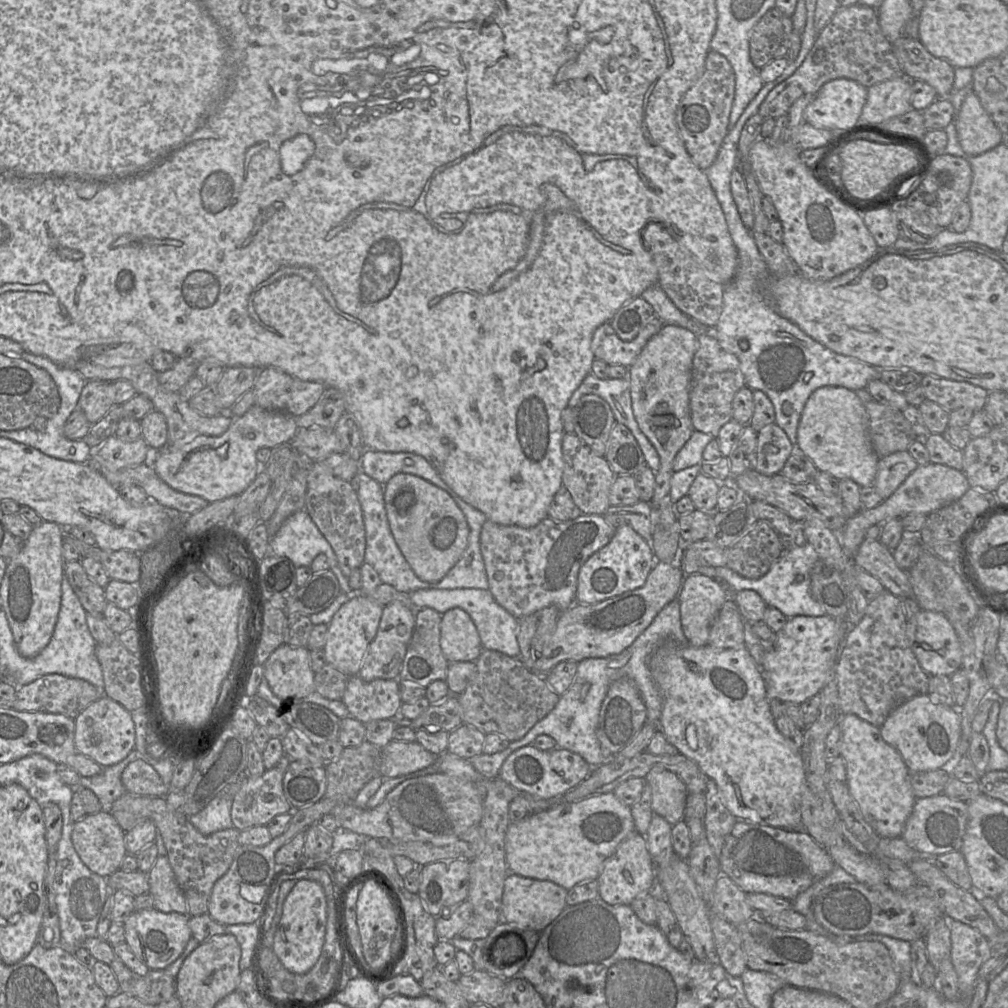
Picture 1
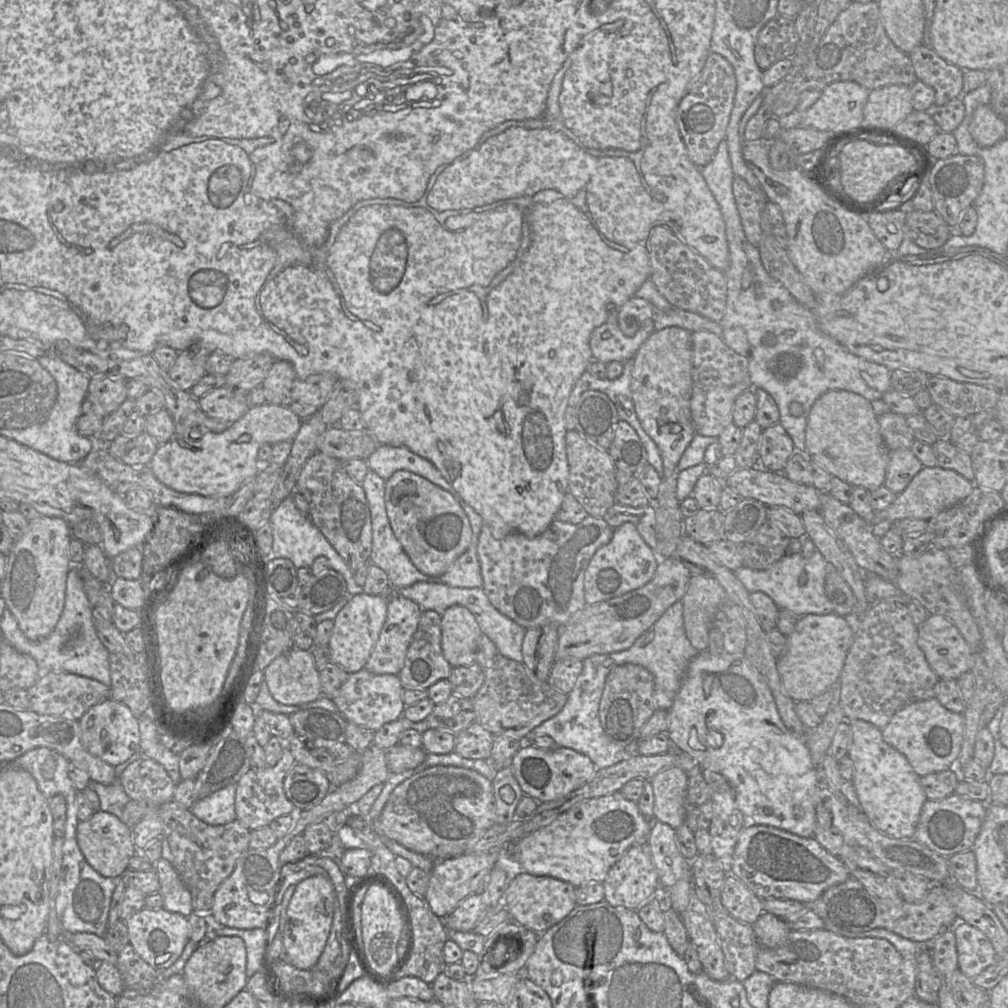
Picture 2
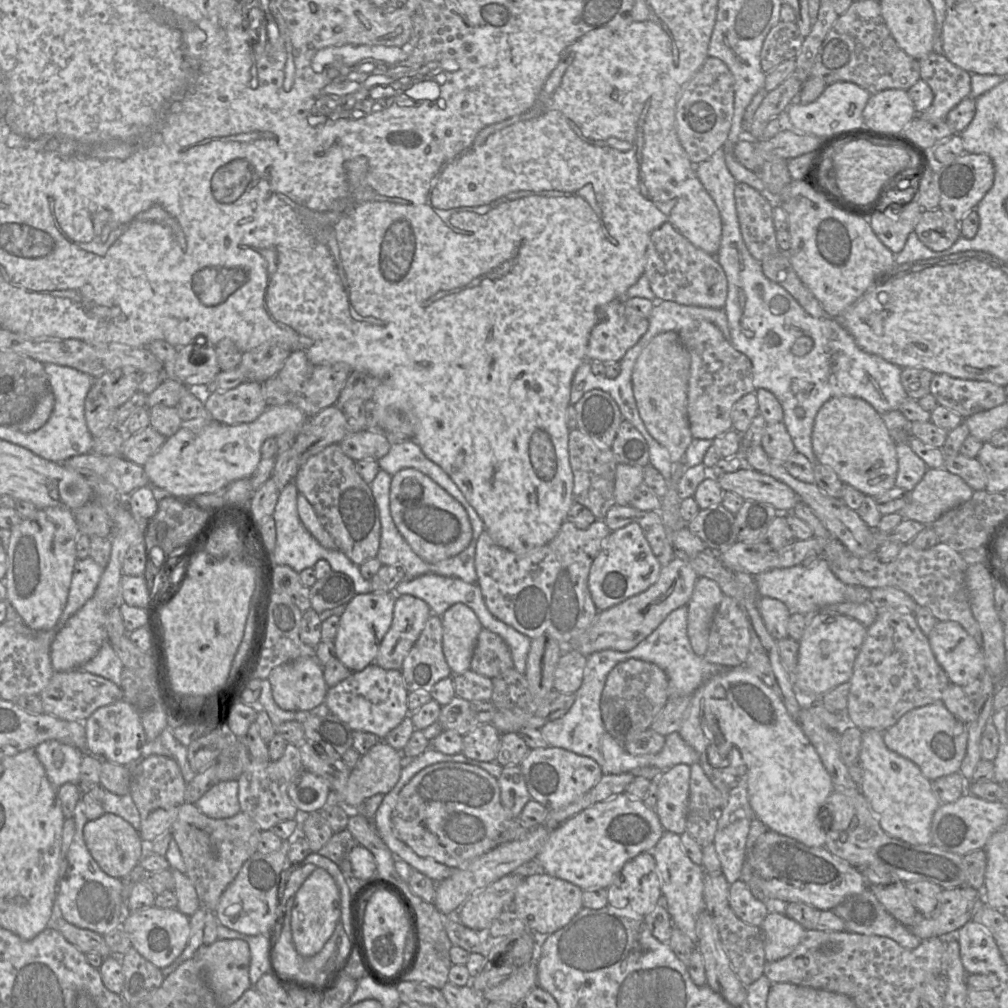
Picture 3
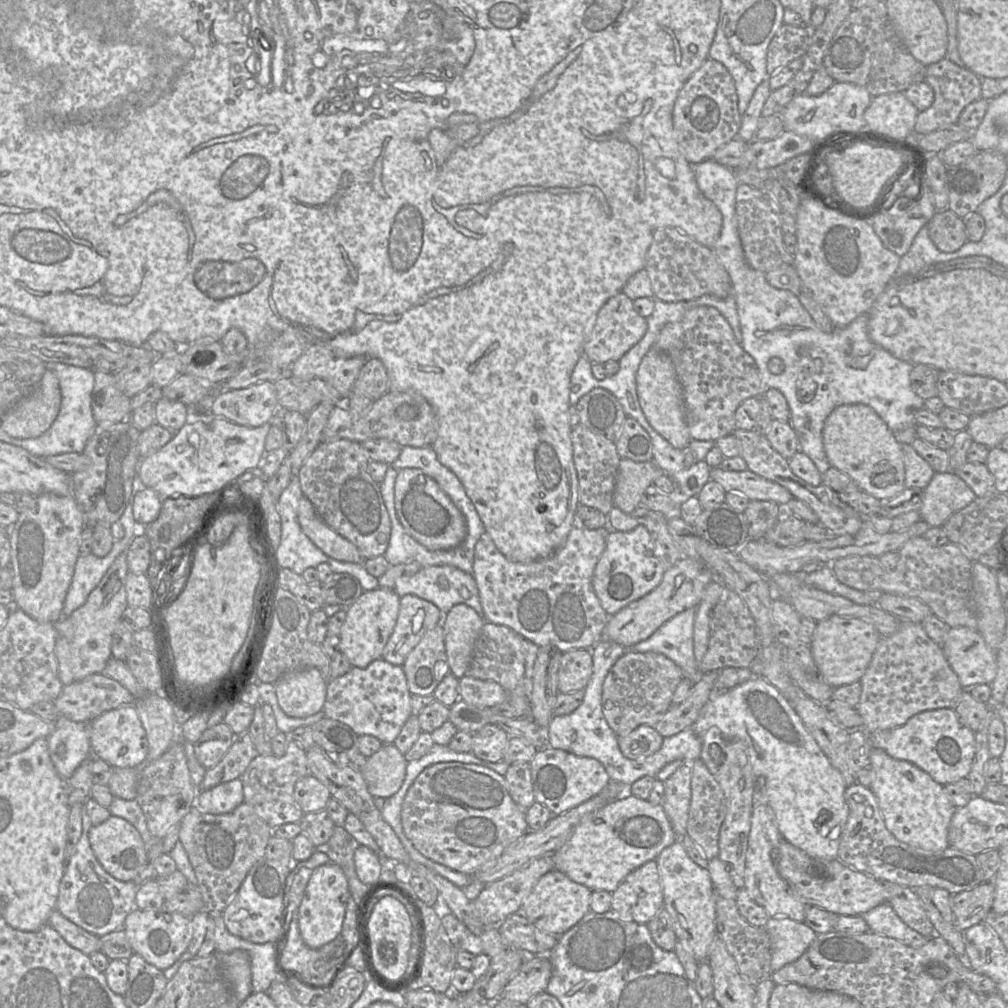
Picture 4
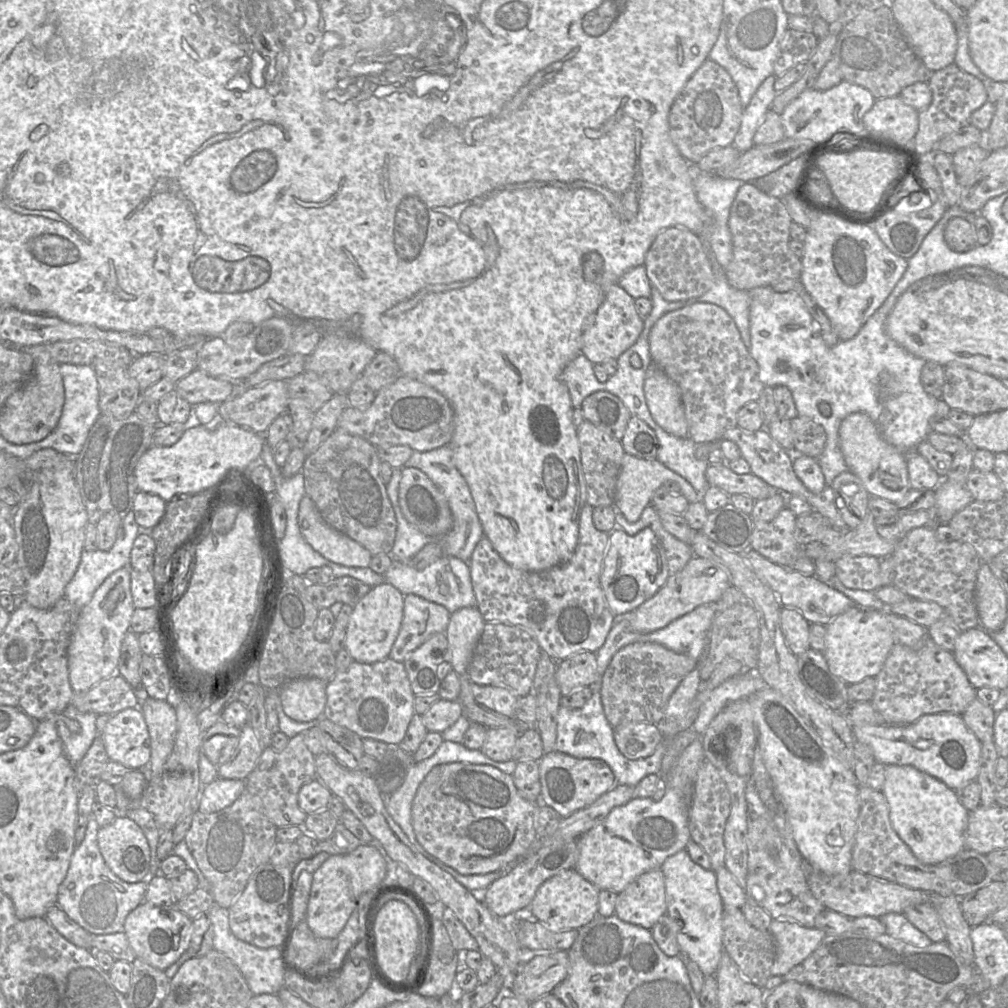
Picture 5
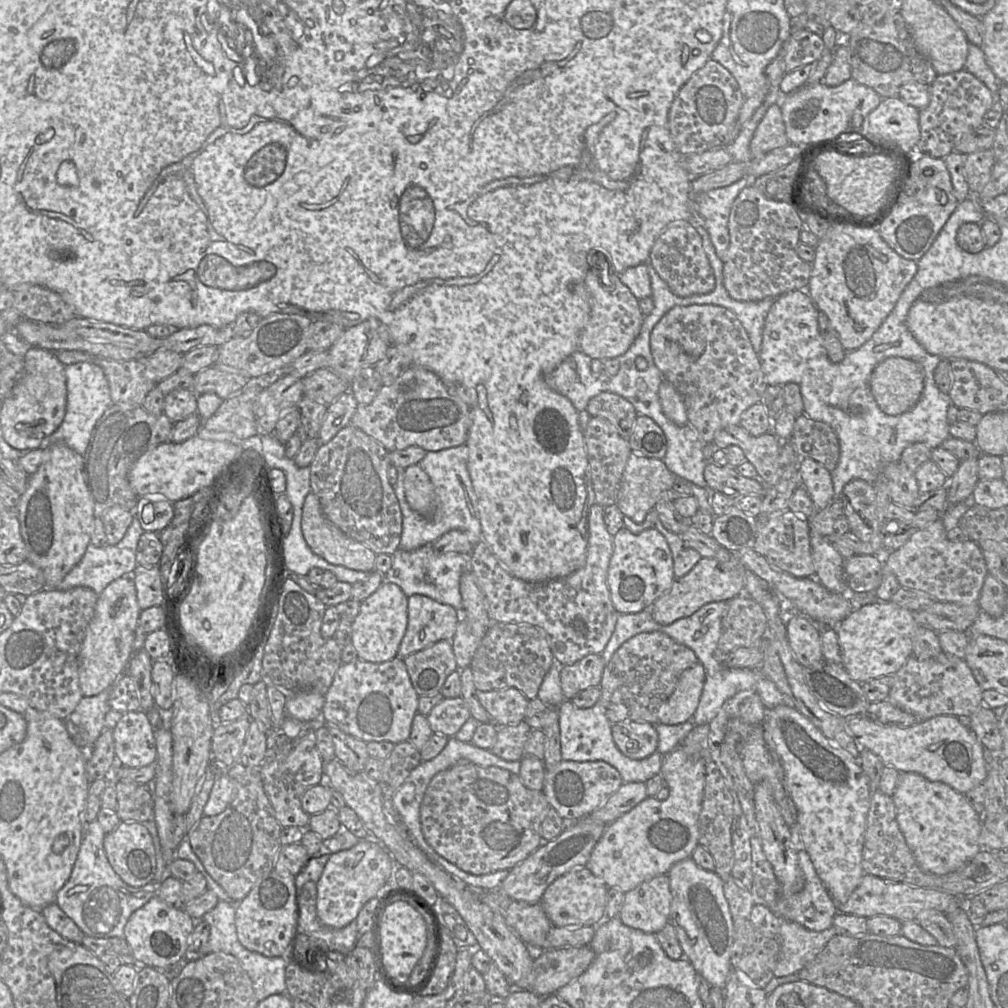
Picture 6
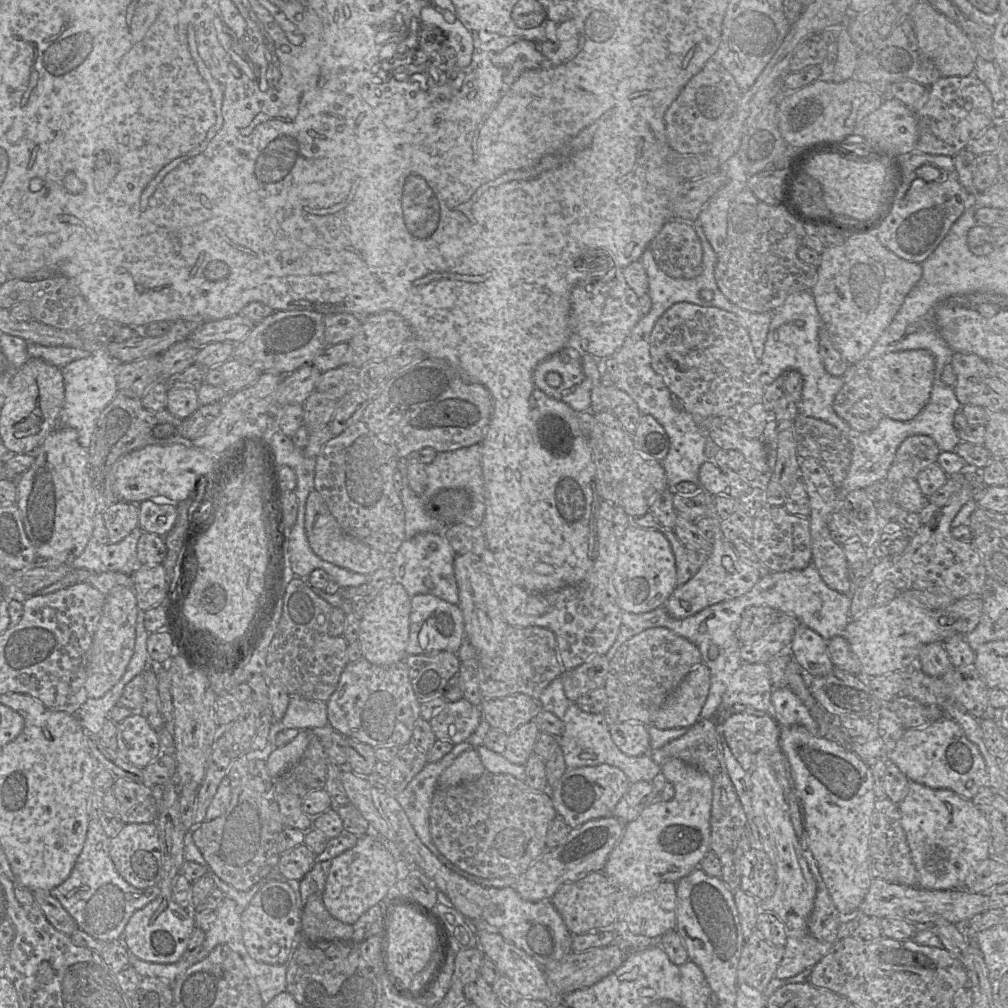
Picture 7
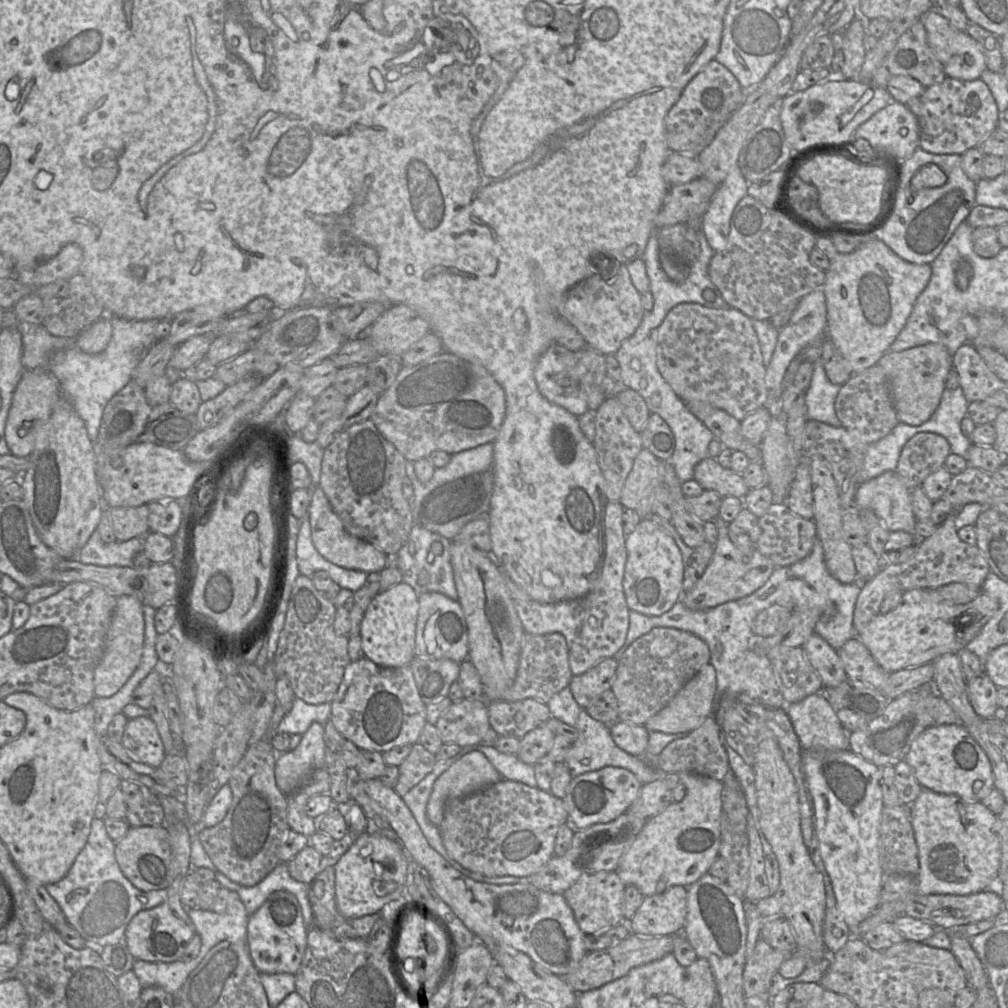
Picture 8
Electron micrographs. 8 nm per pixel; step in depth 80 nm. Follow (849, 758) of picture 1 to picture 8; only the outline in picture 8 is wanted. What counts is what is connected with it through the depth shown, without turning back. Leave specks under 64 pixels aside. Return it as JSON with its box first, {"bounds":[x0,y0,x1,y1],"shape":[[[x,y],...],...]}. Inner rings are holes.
{"bounds":[909,788,1001,895],"shape":[[[923,788],[909,805],[909,813],[918,848],[918,894],[968,895],[997,886],[1001,856],[999,820],[984,805]]]}

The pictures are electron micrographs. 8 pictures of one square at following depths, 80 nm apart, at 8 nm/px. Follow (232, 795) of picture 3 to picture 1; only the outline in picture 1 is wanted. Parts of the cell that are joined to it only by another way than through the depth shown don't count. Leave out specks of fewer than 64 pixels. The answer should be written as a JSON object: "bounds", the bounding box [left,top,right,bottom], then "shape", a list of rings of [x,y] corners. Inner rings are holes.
{"bounds":[189,796,233,835],"shape":[[[216,796],[197,814],[189,817],[191,824],[203,835],[233,827],[232,796]]]}

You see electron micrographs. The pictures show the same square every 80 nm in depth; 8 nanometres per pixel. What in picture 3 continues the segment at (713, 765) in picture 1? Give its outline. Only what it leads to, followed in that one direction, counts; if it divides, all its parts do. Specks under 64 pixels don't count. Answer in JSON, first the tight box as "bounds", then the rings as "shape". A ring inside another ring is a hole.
{"bounds":[678,665,834,846],"shape":[[[745,665],[722,670],[701,685],[691,696],[688,716],[678,732],[699,754],[711,744],[717,745],[721,756],[737,748],[747,767],[748,799],[754,816],[768,829],[806,846],[825,846],[826,833],[819,812],[834,790],[831,777],[798,721],[789,715],[777,694]]]}

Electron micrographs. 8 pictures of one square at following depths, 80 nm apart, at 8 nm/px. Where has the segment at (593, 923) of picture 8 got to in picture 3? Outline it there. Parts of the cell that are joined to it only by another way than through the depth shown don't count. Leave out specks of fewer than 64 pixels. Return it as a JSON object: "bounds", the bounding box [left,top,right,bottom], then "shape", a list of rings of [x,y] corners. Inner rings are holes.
{"bounds":[512,873,583,937],"shape":[[[546,873],[523,878],[515,891],[512,909],[537,937],[544,937],[566,926],[583,908],[583,890]]]}

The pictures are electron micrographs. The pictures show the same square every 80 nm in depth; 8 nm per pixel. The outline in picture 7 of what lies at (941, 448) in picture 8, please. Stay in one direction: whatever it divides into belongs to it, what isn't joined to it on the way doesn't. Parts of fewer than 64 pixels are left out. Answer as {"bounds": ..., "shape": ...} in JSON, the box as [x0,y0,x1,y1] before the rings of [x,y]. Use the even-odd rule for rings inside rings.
{"bounds":[867,435,940,510],"shape":[[[927,435],[906,438],[897,449],[887,476],[880,483],[868,486],[867,495],[876,510],[879,502],[891,502],[897,489],[906,478],[916,478],[926,467],[937,463],[940,449],[935,440]]]}

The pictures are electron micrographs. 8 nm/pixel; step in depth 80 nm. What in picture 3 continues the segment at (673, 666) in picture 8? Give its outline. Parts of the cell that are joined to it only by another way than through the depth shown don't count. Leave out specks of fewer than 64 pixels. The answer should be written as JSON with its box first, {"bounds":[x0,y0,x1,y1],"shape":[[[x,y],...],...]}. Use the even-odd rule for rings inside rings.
{"bounds":[600,658,668,745],"shape":[[[631,658],[618,663],[608,674],[600,710],[605,730],[623,745],[630,735],[649,729],[668,702],[668,677],[656,664]]]}

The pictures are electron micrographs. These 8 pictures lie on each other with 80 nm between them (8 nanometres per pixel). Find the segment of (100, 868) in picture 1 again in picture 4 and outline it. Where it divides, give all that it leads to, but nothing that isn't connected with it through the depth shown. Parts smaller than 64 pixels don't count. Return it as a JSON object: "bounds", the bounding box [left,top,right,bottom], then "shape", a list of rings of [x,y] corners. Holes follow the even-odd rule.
{"bounds":[88,815,146,881],"shape":[[[111,815],[88,833],[93,853],[104,870],[120,881],[133,881],[146,862],[146,845],[138,830],[127,820]]]}

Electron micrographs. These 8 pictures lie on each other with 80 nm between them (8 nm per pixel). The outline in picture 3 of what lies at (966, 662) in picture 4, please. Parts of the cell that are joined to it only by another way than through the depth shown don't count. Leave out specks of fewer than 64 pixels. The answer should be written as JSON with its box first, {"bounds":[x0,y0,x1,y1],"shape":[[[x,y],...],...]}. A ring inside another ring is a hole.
{"bounds":[927,620,986,686],"shape":[[[938,620],[927,637],[951,683],[965,686],[986,671],[981,646],[959,623]]]}

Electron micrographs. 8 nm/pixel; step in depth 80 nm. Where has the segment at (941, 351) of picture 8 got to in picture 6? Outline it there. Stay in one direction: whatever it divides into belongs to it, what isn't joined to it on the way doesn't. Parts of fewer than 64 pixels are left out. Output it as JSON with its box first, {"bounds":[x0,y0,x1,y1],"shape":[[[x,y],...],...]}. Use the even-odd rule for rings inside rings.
{"bounds":[870,358,924,416],"shape":[[[887,358],[874,368],[870,377],[870,390],[876,403],[890,416],[912,409],[924,386],[923,365],[908,358]]]}

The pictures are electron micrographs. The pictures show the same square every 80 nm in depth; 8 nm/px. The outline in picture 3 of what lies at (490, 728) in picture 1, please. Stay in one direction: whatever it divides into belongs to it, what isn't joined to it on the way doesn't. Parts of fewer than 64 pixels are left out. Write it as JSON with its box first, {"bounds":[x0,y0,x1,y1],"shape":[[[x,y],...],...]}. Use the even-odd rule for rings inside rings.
{"bounds":[490,668,575,733],"shape":[[[510,668],[502,674],[490,678],[493,683],[491,702],[496,707],[496,713],[491,724],[501,733],[516,732],[523,728],[539,729],[546,723],[563,717],[575,701],[575,693],[562,693],[551,690],[544,698],[533,697],[525,674],[515,668]]]}

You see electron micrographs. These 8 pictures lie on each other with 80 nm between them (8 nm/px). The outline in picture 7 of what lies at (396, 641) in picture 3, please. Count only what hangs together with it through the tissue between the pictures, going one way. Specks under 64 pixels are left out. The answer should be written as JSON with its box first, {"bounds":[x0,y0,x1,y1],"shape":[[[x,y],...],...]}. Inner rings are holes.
{"bounds":[407,594,464,655],"shape":[[[417,594],[411,597],[407,655],[438,653],[443,650],[457,653],[464,639],[464,618],[459,605],[451,604],[431,594]]]}

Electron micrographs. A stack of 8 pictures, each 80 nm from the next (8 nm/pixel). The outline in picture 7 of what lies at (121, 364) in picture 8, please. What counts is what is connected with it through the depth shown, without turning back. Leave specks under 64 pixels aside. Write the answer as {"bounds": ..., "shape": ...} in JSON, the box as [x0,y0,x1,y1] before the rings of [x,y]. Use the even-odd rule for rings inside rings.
{"bounds":[59,345,123,449],"shape":[[[104,345],[104,349],[94,351],[89,357],[72,361],[61,368],[65,385],[65,401],[59,426],[75,429],[80,445],[86,449],[90,446],[101,413],[118,394],[115,370],[120,363],[123,362],[110,356]]]}

